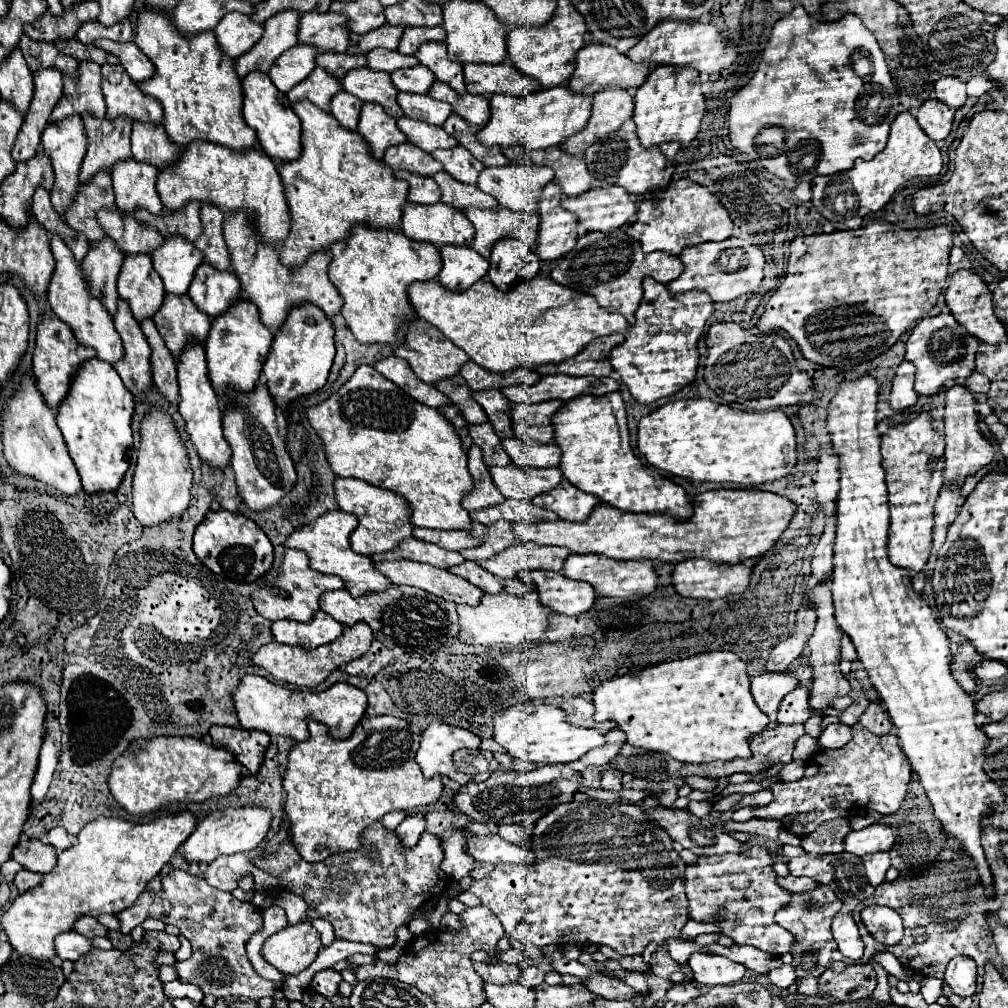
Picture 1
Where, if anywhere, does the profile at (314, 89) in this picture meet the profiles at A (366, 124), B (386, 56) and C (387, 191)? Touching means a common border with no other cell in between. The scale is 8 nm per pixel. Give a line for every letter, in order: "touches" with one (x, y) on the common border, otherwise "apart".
A: apart
B: apart
C: touches (312, 103)

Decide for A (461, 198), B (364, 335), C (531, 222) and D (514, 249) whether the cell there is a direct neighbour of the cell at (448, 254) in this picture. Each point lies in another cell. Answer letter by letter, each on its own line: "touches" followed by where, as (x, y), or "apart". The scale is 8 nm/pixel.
A: apart
B: touches (441, 263)
C: touches (478, 253)
D: touches (487, 268)

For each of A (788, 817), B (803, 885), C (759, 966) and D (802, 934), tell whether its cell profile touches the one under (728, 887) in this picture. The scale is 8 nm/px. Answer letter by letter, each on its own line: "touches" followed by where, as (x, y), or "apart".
A: apart
B: touches (782, 887)
C: touches (758, 948)
D: touches (784, 927)

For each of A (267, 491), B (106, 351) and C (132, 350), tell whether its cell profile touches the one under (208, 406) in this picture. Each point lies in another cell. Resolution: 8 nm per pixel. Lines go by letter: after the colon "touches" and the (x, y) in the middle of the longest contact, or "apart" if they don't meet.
A: touches (225, 436)
B: apart
C: apart

